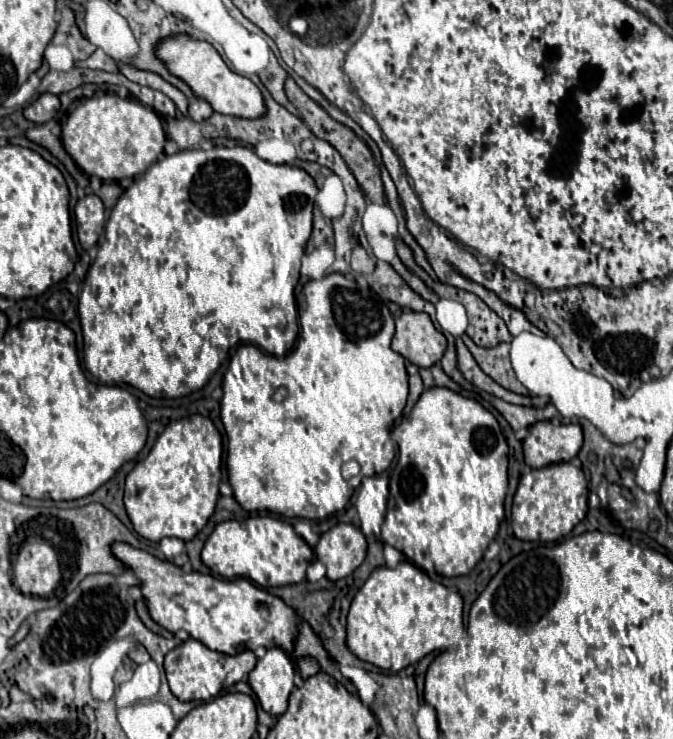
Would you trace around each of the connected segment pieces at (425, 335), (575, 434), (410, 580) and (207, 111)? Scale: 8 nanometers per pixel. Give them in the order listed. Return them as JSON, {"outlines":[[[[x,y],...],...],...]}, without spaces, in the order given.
{"outlines":[[[[404,312],[396,318],[396,334],[392,338],[392,350],[402,354],[418,368],[430,368],[440,362],[446,350],[446,338],[438,332],[424,312]]],[[[538,422],[530,428],[530,436],[524,438],[524,460],[530,468],[546,468],[550,464],[568,462],[578,456],[584,442],[584,432],[580,424],[554,424],[554,422]]],[[[400,562],[396,568],[376,568],[358,590],[348,612],[348,648],[364,662],[382,670],[400,672],[416,664],[434,650],[454,648],[464,636],[462,596],[430,580],[426,572],[412,562]]],[[[198,96],[190,98],[190,104],[188,104],[188,116],[190,116],[194,122],[206,120],[212,112],[214,112],[214,110],[212,110],[212,106],[210,106],[206,100],[202,100],[202,98],[198,98]]]]}

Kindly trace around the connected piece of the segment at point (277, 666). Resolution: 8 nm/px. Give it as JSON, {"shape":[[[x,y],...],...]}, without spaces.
{"shape":[[[270,648],[250,672],[248,684],[258,696],[262,708],[270,716],[280,716],[288,708],[288,696],[296,686],[294,678],[296,668],[290,656],[280,648]]]}

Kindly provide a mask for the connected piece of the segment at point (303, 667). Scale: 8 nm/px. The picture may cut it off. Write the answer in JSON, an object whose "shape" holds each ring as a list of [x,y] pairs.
{"shape":[[[302,658],[302,660],[298,660],[298,668],[300,668],[300,674],[302,674],[304,680],[310,678],[310,676],[314,676],[314,674],[320,670],[318,664],[316,664],[316,660],[312,660],[312,658]]]}

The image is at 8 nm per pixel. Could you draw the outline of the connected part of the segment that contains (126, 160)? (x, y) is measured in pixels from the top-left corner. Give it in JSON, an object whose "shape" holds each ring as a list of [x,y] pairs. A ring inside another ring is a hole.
{"shape":[[[102,93],[82,102],[62,126],[62,144],[72,160],[88,176],[100,180],[122,180],[140,176],[164,152],[166,132],[158,114],[134,100]]]}

